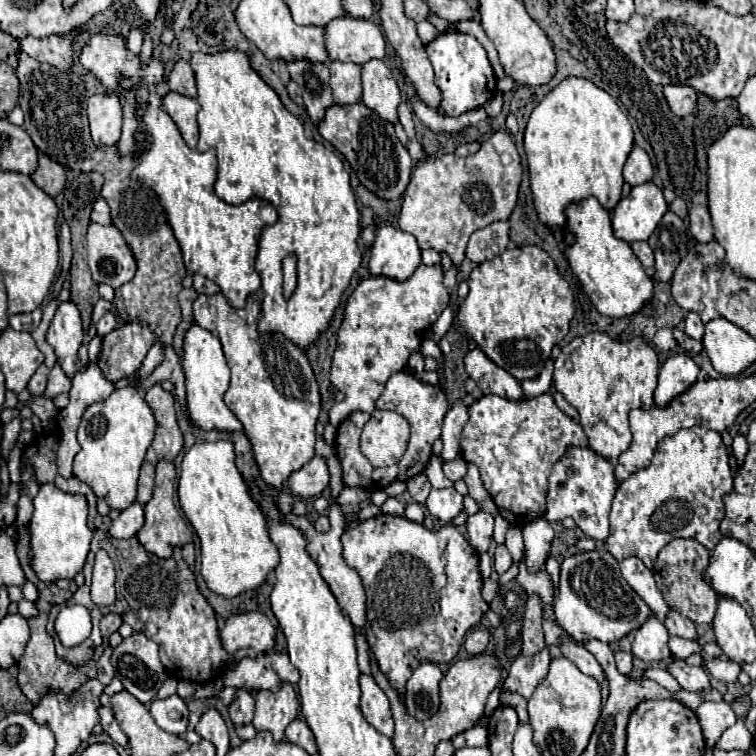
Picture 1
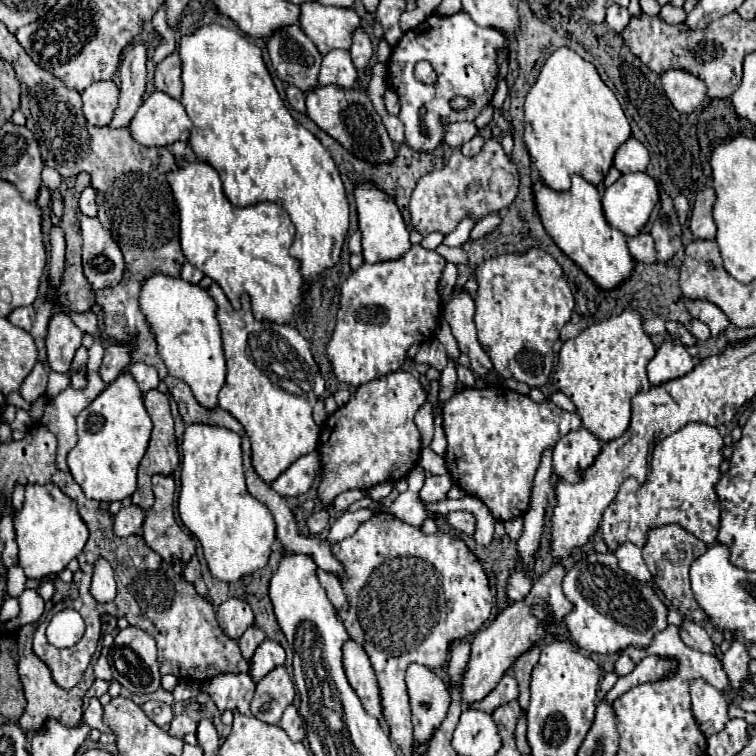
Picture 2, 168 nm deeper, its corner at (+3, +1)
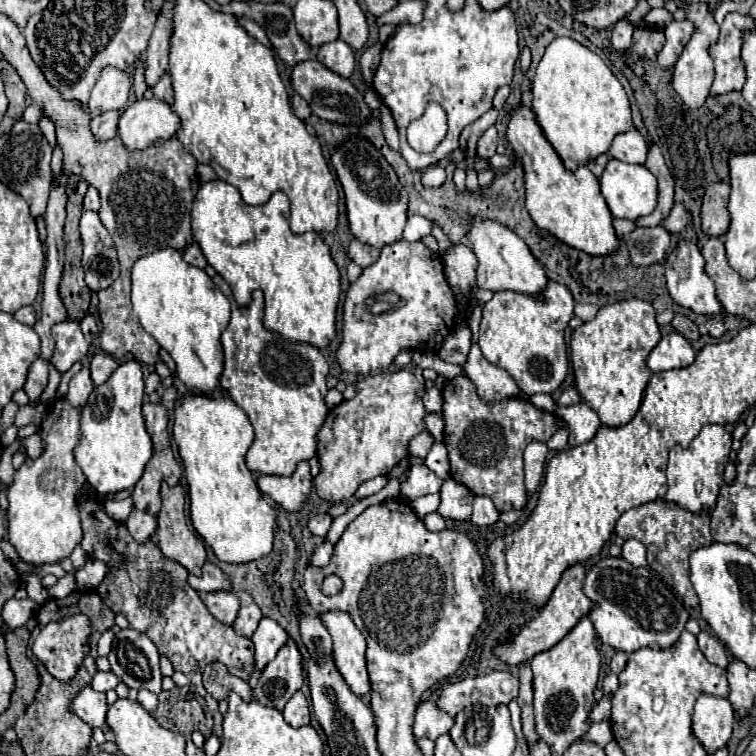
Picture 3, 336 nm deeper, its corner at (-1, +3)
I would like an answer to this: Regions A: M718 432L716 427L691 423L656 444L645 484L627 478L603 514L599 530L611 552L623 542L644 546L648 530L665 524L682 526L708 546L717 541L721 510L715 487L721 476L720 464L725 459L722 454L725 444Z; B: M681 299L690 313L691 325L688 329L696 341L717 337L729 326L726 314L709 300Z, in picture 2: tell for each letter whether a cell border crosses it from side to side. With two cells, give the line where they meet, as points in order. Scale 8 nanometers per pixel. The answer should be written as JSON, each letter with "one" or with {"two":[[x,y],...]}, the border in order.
{"A":"one","B":{"two":[[691,319],[696,318],[703,321],[709,327],[712,336]]}}

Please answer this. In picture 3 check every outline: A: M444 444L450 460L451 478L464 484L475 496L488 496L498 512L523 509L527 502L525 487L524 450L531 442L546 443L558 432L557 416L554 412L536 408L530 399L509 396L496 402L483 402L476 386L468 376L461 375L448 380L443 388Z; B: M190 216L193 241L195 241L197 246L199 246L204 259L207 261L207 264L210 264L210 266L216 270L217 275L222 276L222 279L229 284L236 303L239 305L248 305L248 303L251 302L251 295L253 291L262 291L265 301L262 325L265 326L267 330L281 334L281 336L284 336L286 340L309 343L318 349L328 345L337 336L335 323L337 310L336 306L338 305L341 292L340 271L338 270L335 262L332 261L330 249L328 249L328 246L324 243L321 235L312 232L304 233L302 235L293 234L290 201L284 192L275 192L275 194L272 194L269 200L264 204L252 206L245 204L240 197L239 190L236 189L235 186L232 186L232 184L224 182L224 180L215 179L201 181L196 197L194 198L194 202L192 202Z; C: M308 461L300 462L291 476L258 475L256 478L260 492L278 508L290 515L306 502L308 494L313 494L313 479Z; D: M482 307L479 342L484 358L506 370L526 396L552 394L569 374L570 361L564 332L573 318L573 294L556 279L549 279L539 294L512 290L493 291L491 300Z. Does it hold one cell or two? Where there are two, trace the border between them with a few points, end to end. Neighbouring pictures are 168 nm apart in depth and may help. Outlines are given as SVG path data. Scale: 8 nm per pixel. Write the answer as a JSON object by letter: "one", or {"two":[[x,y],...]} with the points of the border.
{"A":"one","B":"one","C":"one","D":"one"}

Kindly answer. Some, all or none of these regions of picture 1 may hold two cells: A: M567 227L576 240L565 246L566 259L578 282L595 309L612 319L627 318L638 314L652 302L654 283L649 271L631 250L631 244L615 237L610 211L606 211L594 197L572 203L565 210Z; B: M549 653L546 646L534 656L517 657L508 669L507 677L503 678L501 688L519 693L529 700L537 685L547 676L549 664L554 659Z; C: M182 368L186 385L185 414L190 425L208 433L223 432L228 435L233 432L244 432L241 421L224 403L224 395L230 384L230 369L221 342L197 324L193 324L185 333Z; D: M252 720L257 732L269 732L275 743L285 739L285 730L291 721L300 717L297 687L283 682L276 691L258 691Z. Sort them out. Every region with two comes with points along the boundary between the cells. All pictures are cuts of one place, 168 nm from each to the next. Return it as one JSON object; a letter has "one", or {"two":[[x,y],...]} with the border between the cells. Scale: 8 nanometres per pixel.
{"A":"one","B":"one","C":"one","D":"one"}

